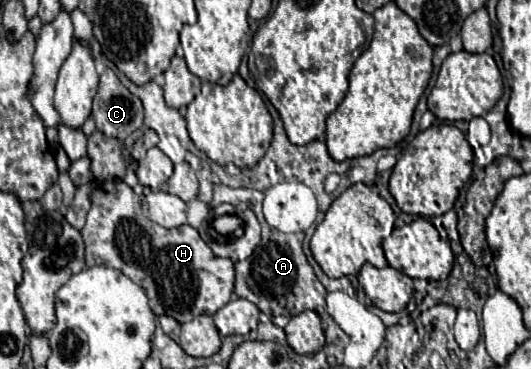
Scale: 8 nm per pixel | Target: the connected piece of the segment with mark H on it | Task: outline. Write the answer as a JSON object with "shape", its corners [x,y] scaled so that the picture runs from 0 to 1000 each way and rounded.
{"shape":[[[171,491],[171,566],[153,621],[160,653],[160,718],[198,718],[232,734],[281,805],[292,854],[318,854],[337,875],[386,848],[401,854],[439,799],[439,707],[401,691],[360,610],[311,621],[269,588],[266,539],[235,491]]]}

